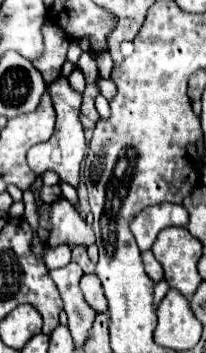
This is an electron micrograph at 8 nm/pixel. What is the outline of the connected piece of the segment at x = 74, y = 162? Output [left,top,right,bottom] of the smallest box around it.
[27,76,85,190]

